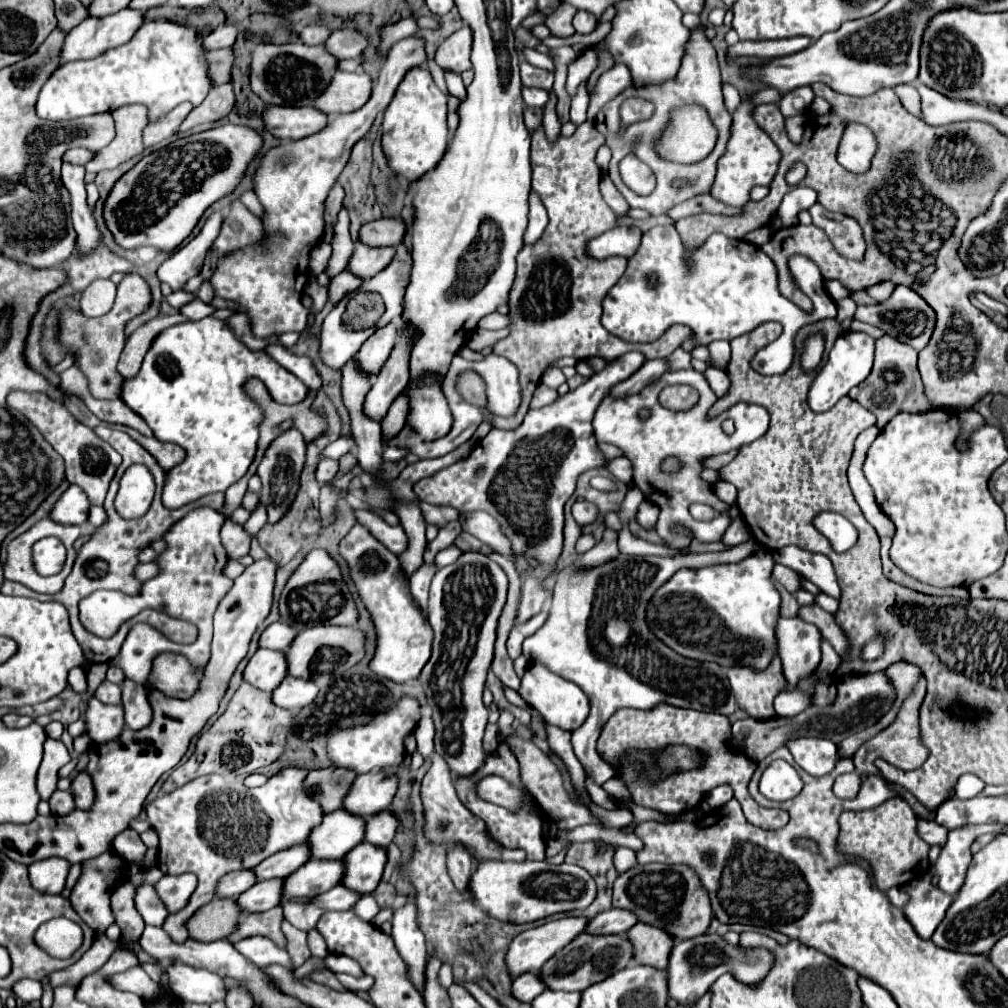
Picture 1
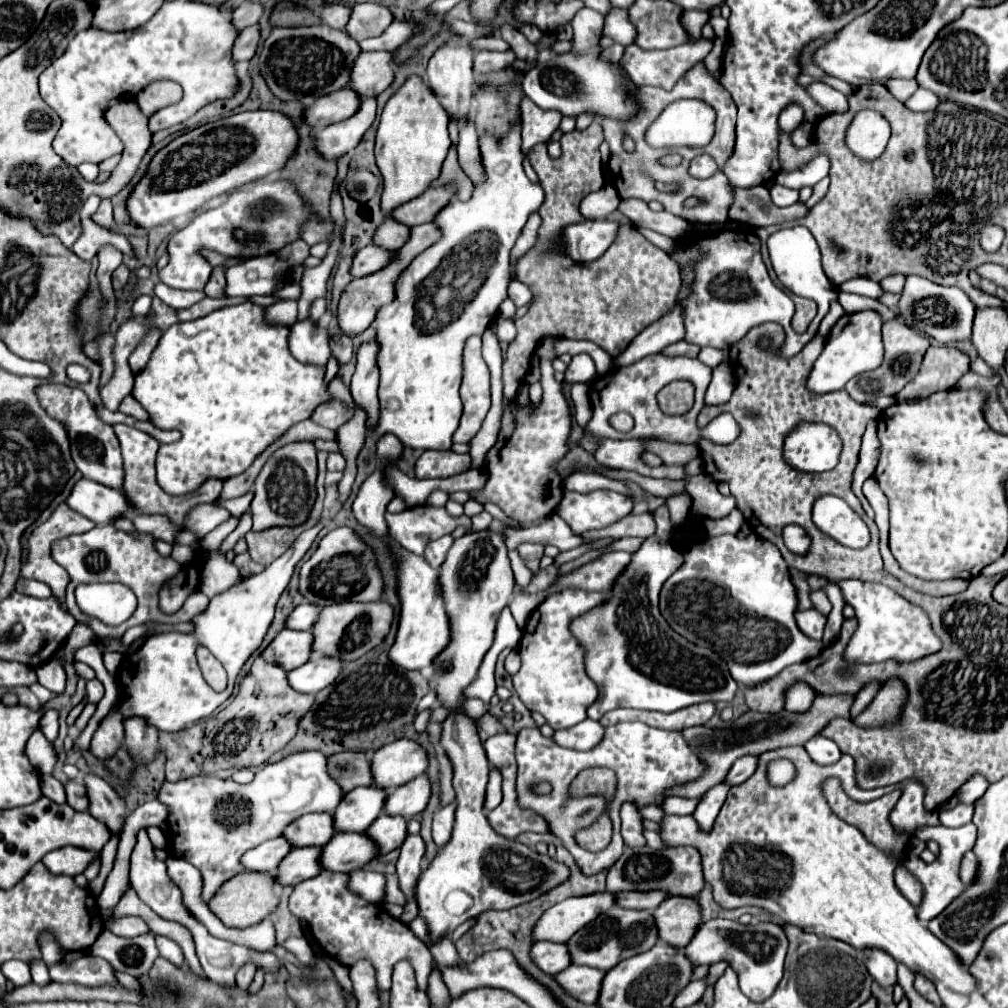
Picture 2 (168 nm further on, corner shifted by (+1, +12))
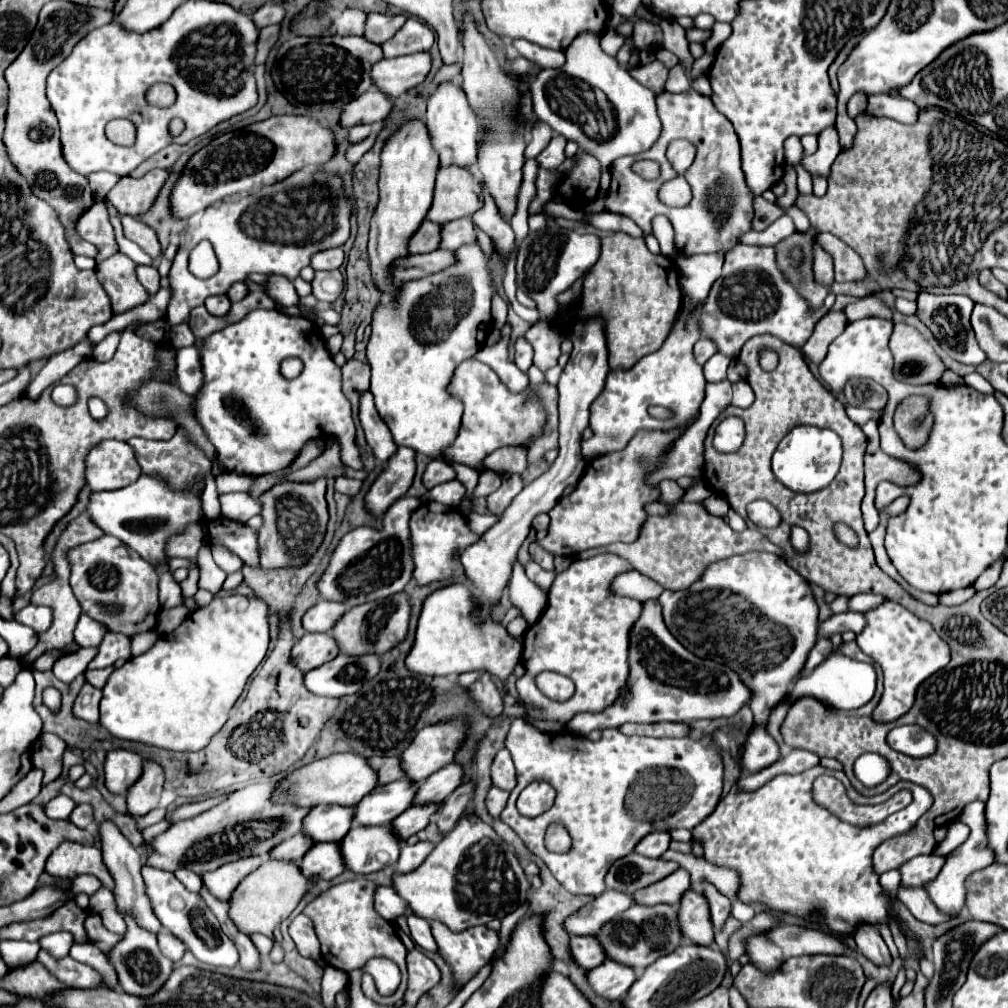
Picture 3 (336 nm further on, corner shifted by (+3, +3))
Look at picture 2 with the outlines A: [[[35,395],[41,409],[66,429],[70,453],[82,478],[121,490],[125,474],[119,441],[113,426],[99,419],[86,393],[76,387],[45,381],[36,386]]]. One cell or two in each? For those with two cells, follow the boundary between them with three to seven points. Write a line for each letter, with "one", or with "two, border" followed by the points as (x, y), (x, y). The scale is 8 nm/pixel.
A: one

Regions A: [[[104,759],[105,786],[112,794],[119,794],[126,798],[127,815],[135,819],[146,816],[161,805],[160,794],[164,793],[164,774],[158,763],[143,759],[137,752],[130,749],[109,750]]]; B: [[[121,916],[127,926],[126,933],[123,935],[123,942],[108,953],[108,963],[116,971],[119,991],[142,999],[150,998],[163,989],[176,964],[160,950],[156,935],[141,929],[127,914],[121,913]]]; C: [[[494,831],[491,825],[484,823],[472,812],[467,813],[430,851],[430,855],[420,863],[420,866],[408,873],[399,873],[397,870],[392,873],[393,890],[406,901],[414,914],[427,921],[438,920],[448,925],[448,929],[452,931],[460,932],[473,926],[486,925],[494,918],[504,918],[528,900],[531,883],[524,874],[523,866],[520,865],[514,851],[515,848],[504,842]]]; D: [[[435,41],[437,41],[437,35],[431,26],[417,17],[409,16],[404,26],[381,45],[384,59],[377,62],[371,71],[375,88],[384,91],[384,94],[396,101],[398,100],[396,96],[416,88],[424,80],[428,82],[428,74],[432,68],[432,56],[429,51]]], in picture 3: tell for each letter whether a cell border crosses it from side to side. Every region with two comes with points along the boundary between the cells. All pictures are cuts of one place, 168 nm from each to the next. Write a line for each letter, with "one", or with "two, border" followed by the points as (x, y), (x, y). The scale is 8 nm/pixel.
A: two, border (146, 760), (143, 763), (141, 776), (124, 795)
B: one
C: one
D: two, border (428, 51), (422, 50), (406, 55), (384, 57)

